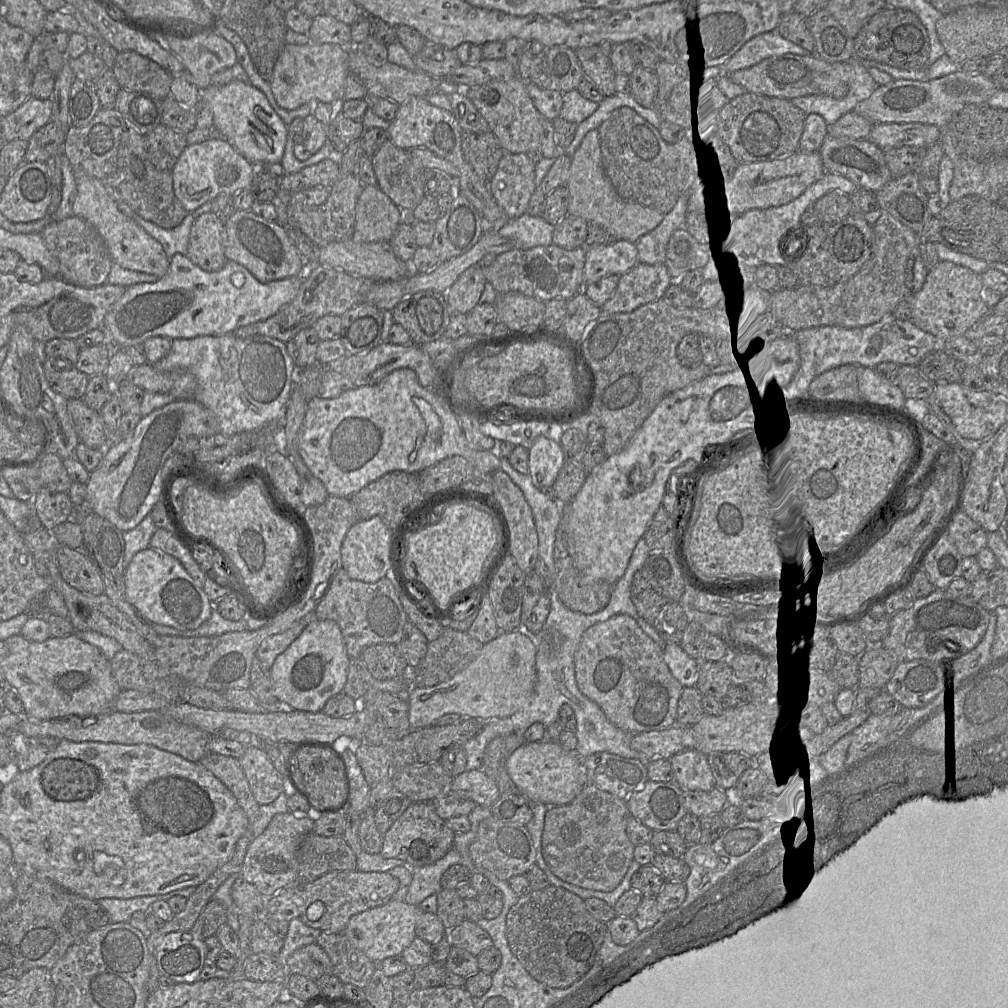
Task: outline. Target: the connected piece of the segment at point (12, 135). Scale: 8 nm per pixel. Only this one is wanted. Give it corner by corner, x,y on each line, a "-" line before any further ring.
30,96
15,111
1,118
4,142
29,140
34,132
51,120
52,103
50,99

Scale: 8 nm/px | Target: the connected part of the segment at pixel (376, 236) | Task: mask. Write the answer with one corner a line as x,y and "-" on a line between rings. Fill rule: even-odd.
378,185
362,187
356,204
351,240
354,242
389,242
405,213

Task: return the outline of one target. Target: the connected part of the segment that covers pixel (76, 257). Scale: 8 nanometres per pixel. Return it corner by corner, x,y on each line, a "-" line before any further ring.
73,215
61,221
50,222
41,234
46,247
59,262
59,278
84,288
107,283
113,261
102,237
88,221

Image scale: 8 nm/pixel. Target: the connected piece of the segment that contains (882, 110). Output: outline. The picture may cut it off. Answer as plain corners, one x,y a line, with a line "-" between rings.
958,70
940,78
923,81
894,79
878,85
872,94
860,101
853,111
869,119
872,123
932,124
938,128
948,126
952,117
969,104
982,104
998,90
992,77
984,73

